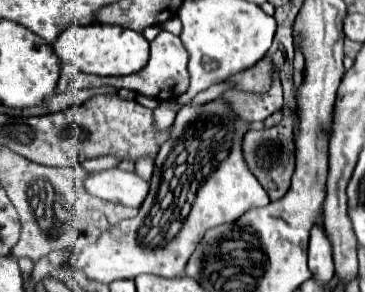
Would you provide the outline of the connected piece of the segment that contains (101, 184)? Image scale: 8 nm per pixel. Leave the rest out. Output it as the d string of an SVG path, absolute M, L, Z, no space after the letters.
M122 169L90 173L84 185L90 195L128 207L140 207L150 189L150 183L144 181L140 175Z

